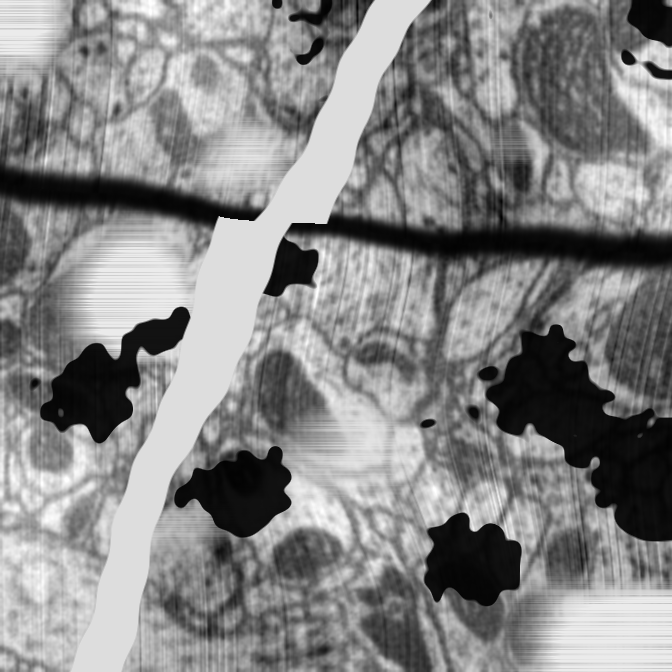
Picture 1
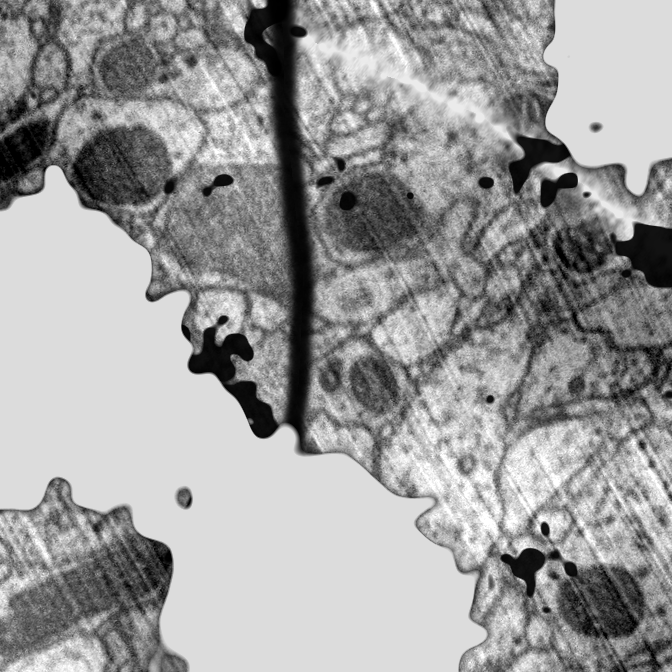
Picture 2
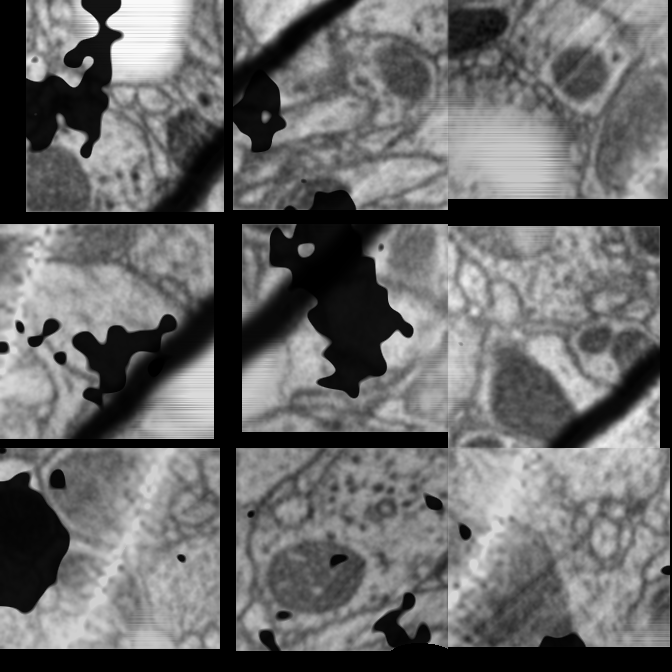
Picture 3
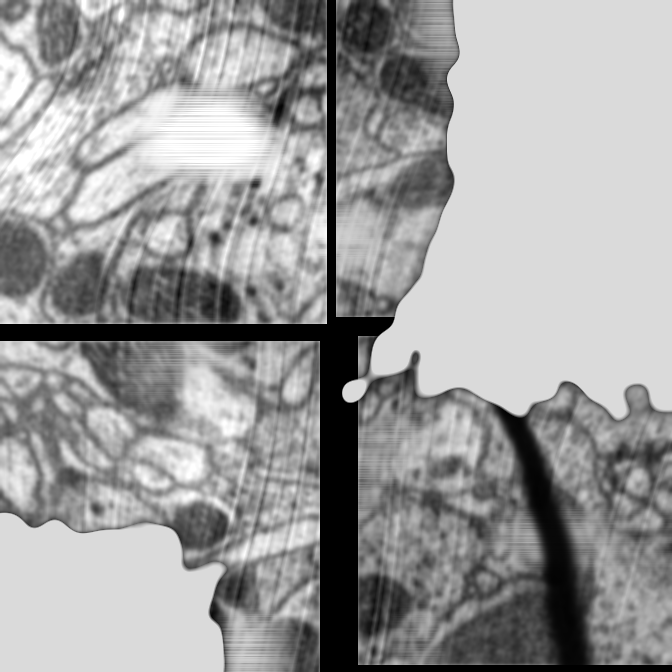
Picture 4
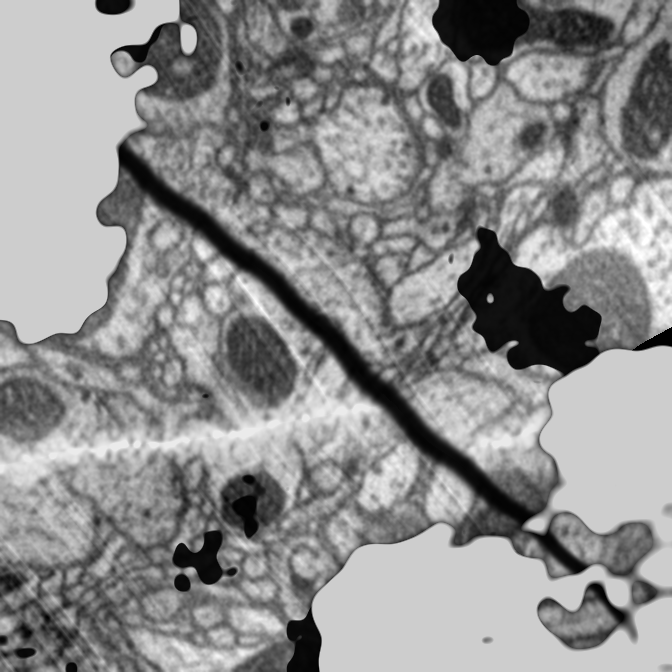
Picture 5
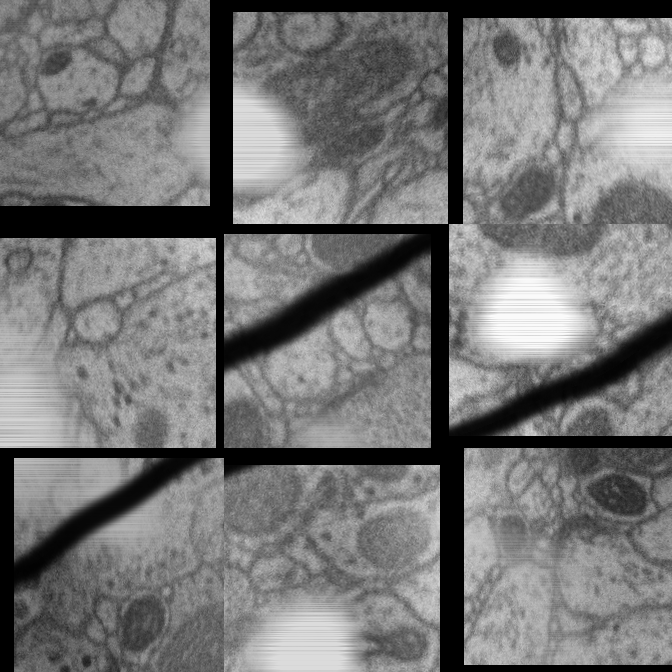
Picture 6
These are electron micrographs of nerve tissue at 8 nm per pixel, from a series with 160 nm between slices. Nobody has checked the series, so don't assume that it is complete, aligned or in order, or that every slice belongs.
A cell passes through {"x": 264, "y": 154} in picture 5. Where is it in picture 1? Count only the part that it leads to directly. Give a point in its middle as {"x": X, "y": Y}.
{"x": 383, "y": 203}

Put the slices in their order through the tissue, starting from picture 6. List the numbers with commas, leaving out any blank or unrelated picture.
6, 2, 3, 4, 1, 5

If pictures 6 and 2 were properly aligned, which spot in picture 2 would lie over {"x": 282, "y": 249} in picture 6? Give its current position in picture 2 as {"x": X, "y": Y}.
{"x": 32, "y": 182}

